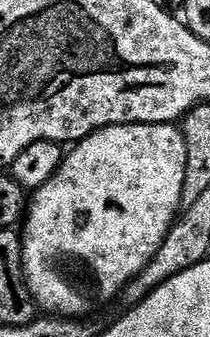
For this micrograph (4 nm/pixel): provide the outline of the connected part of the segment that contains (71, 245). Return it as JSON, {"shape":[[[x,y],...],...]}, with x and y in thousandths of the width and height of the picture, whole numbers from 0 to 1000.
{"shape":[[[600,365],[581,377],[490,377],[486,386],[452,389],[443,401],[419,401],[357,427],[310,457],[300,481],[267,510],[148,582],[152,605],[138,614],[129,605],[124,635],[105,650],[114,700],[95,709],[95,804],[114,813],[114,840],[133,849],[138,869],[171,884],[176,905],[214,911],[229,920],[214,926],[267,941],[400,935],[433,917],[438,899],[467,896],[490,875],[524,872],[529,864],[552,861],[590,837],[657,813],[676,786],[681,792],[700,789],[738,766],[781,721],[805,677],[843,647],[848,617],[838,620],[838,602],[848,605],[862,593],[871,525],[876,407],[862,380],[838,371],[790,365]]]}

